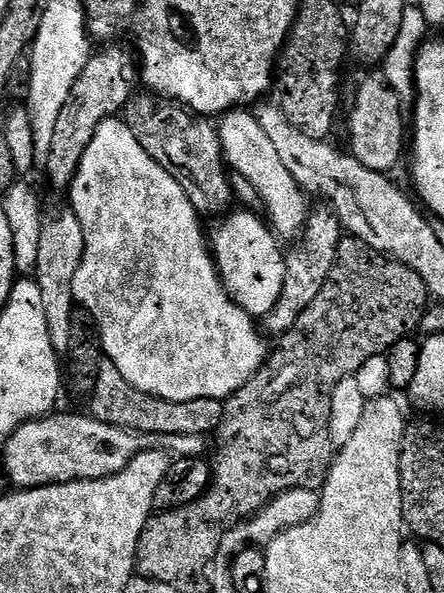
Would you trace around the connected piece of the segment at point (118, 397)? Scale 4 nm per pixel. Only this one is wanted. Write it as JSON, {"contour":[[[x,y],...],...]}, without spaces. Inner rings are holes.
{"contour":[[[101,359],[98,363],[98,381],[91,390],[93,396],[92,416],[98,421],[131,429],[134,433],[155,433],[161,437],[167,435],[199,435],[208,438],[216,434],[223,423],[225,401],[215,399],[187,399],[186,401],[168,401],[153,397],[136,389],[108,359]]]}

